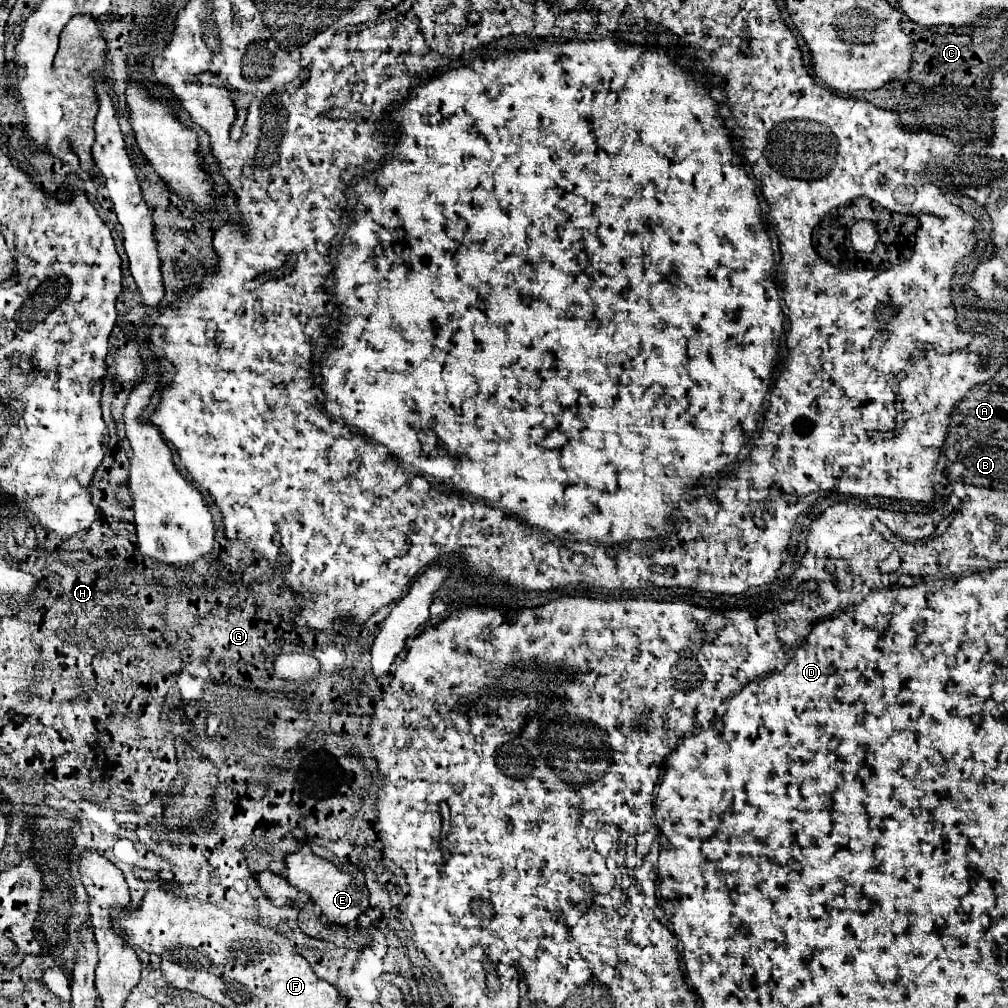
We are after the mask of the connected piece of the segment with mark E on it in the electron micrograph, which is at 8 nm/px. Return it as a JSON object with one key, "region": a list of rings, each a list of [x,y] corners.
{"region":[[[303,844],[297,852],[289,854],[285,858],[285,862],[287,862],[287,880],[295,888],[307,892],[313,898],[313,902],[321,908],[323,916],[329,922],[333,922],[337,926],[345,926],[345,924],[357,920],[357,916],[369,908],[367,888],[359,886],[355,882],[355,876],[341,872],[333,862],[327,862],[327,860],[319,858],[317,854],[313,854],[309,844]]]}

